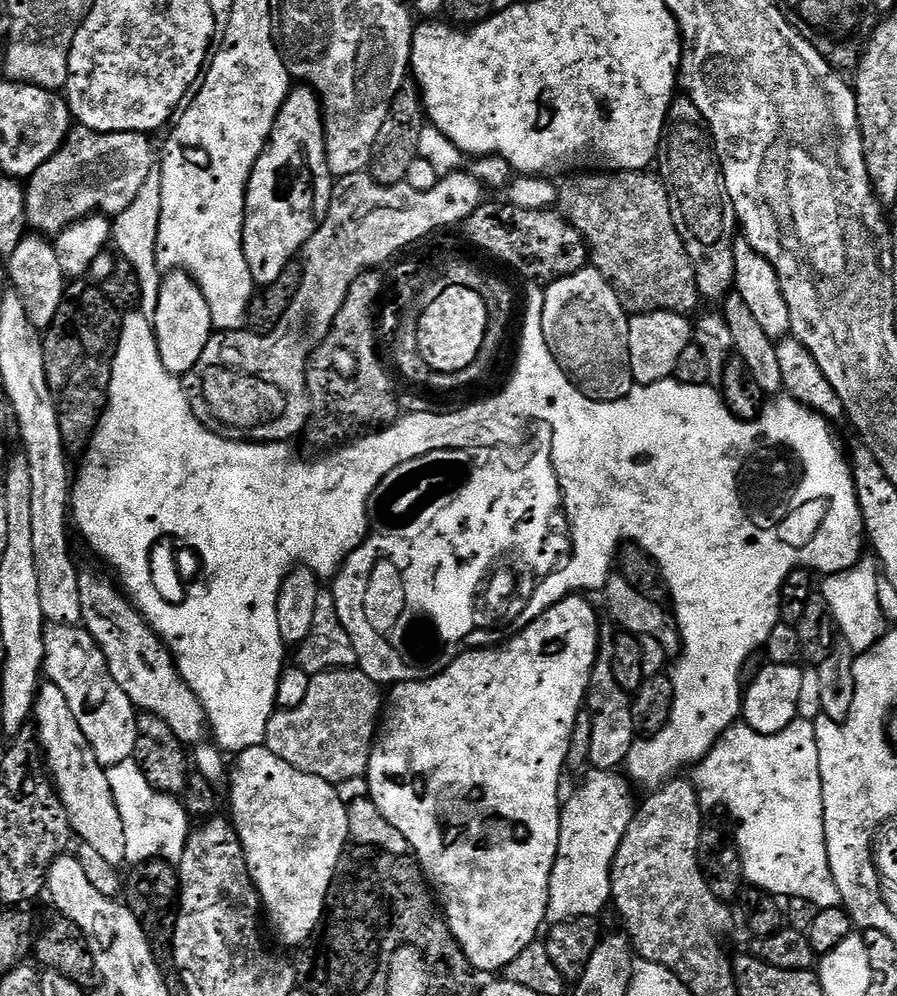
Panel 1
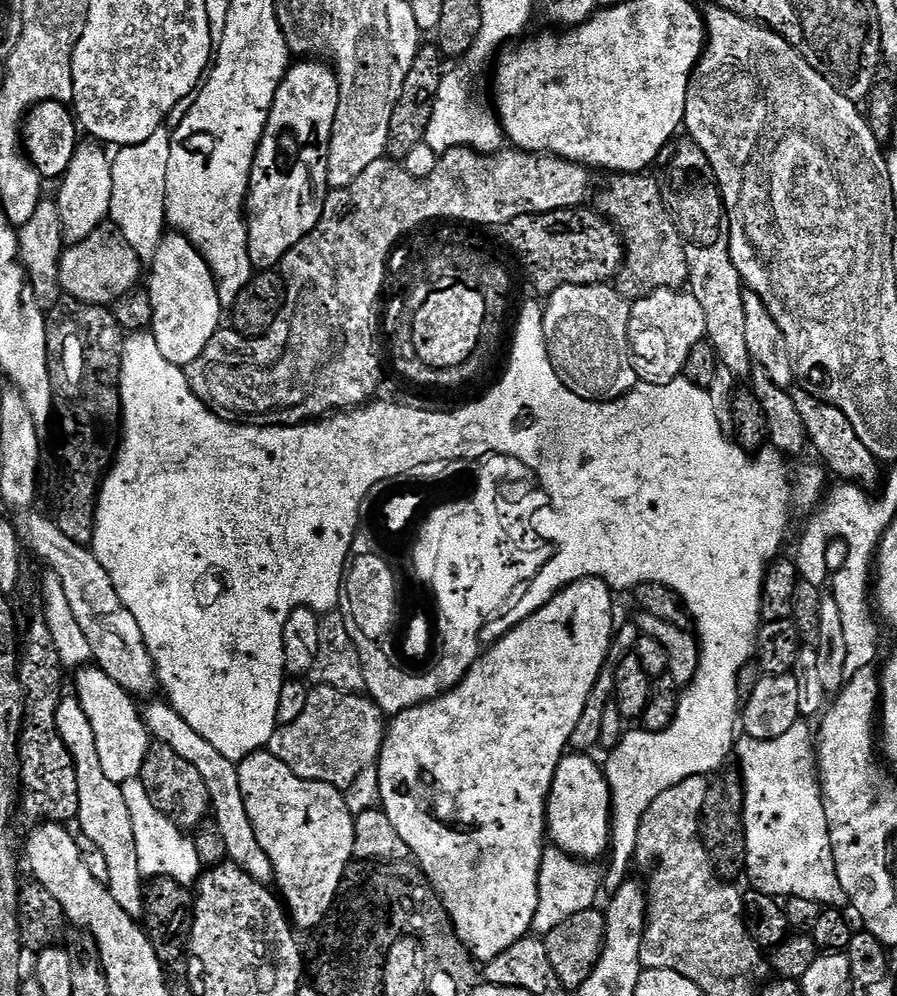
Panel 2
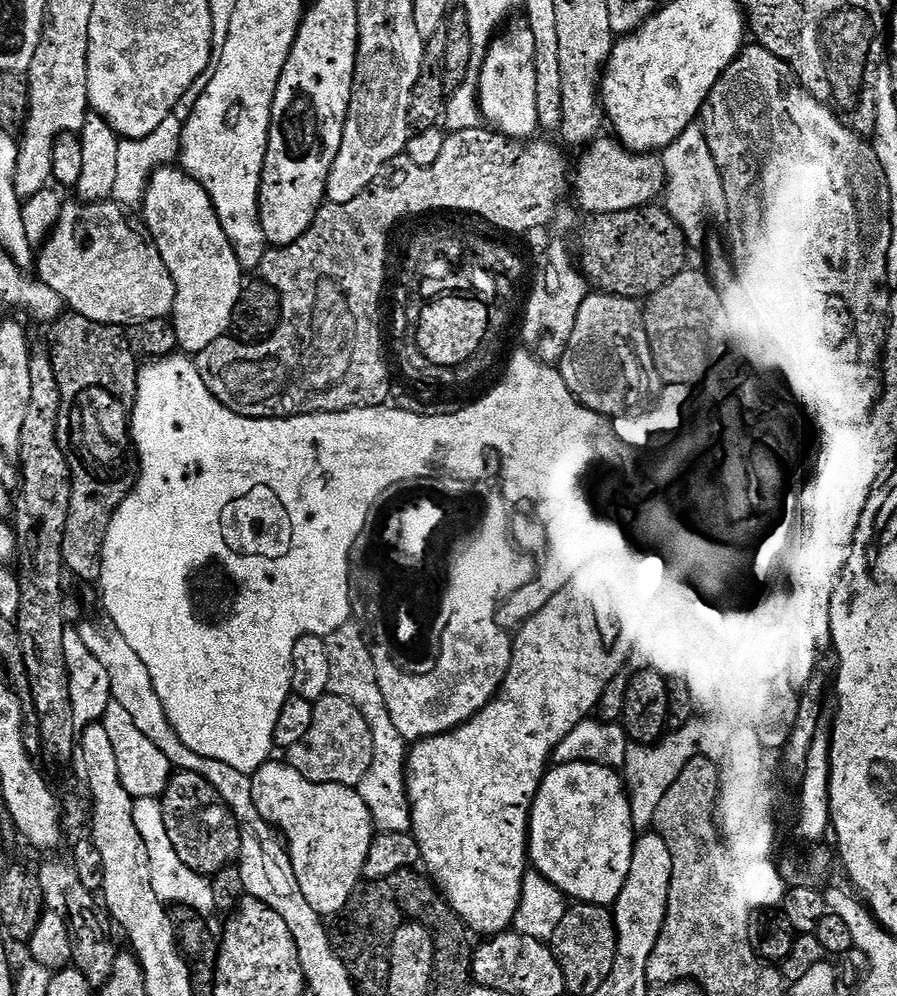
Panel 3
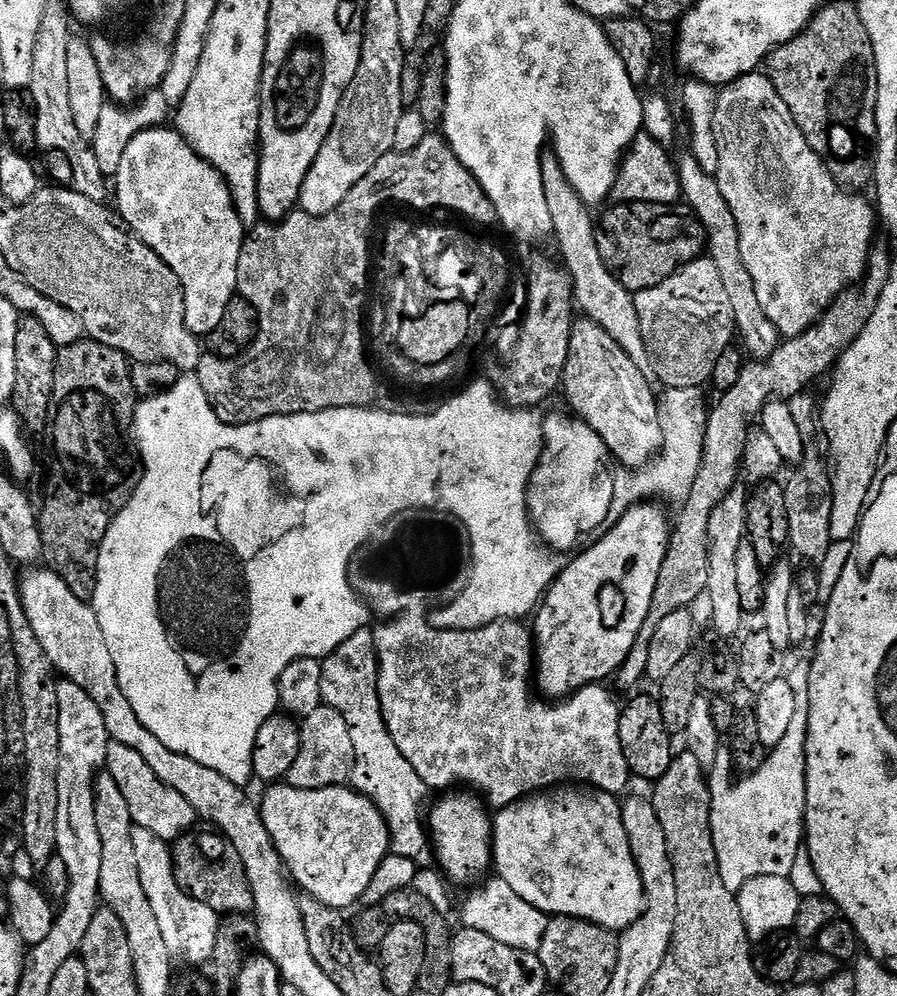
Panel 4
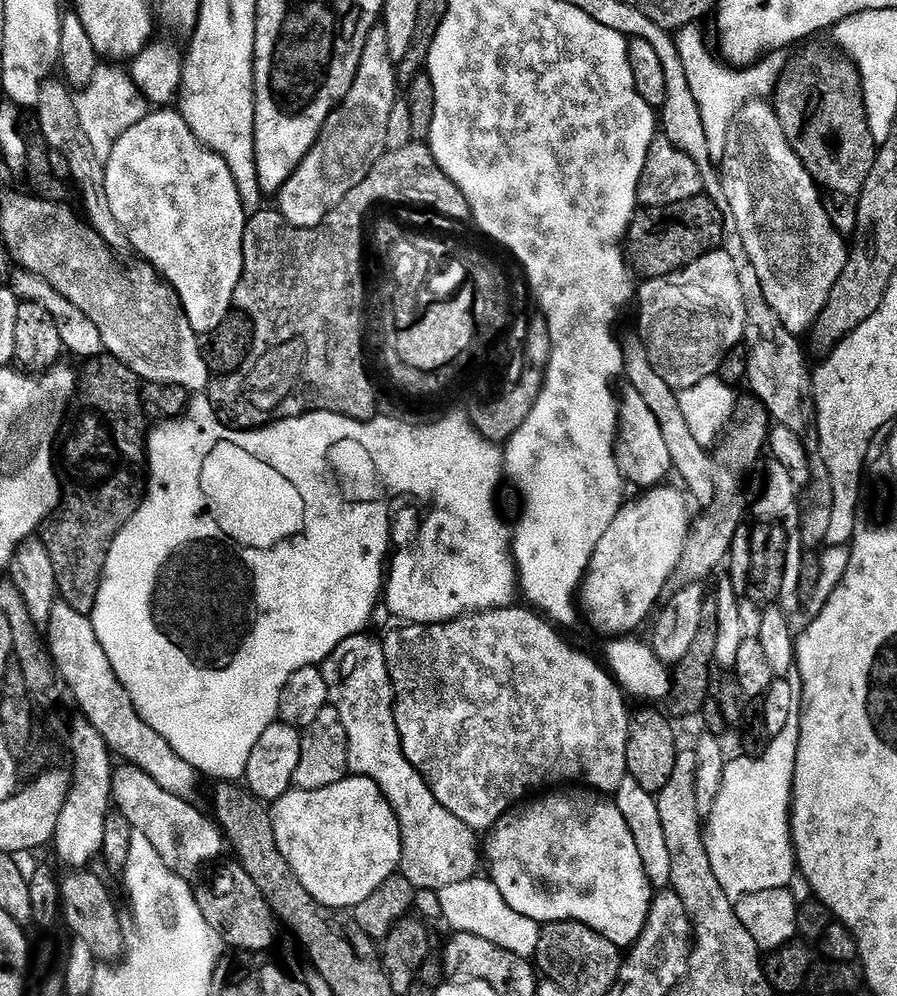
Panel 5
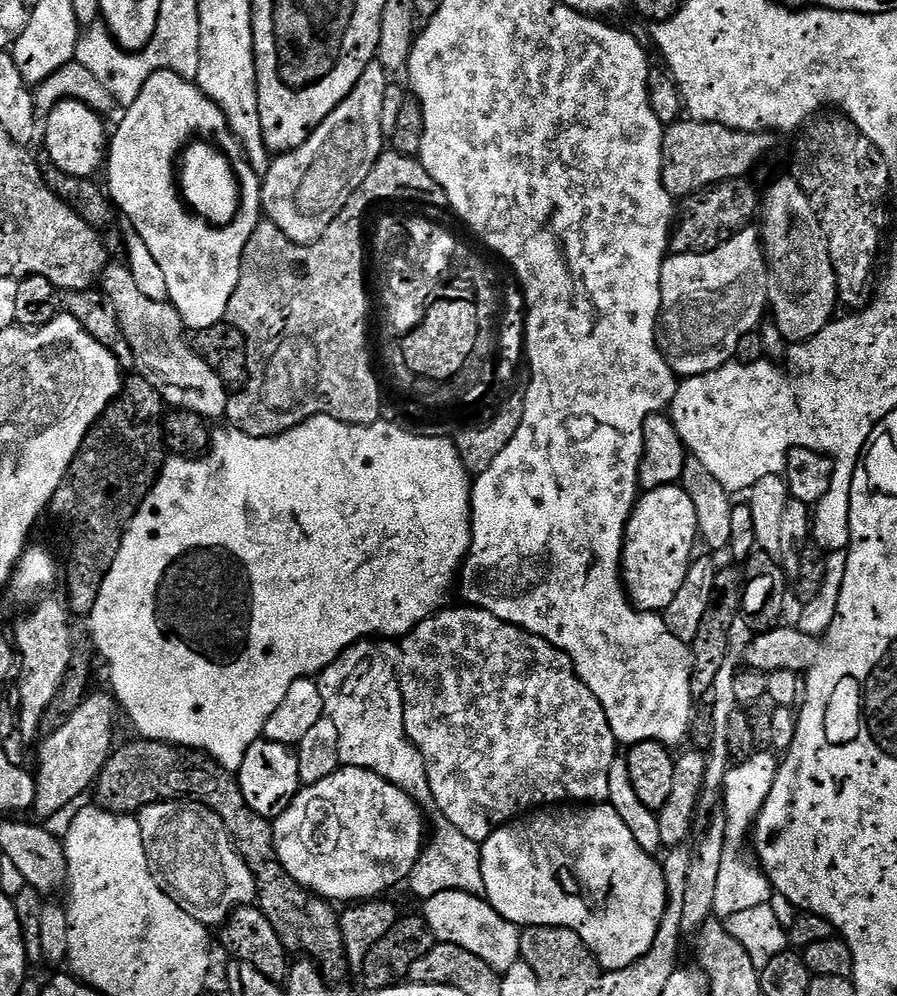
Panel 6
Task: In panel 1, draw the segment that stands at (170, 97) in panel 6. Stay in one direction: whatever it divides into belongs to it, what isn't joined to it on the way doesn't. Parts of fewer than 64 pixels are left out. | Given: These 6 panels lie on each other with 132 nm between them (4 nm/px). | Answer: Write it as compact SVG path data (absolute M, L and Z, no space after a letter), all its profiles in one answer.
M172 270L163 277L154 327L162 366L173 376L183 377L198 362L198 358L202 358L206 342L214 335L210 306L206 306L202 290L187 272Z

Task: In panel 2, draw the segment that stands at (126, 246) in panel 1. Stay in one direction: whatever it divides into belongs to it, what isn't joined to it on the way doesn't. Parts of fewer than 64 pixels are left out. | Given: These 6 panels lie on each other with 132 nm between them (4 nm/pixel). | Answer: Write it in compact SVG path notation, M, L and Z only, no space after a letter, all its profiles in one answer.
M161 126L144 142L123 145L112 158L111 181L114 185L109 219L122 231L127 244L144 264L152 262L166 235L166 170L169 169L171 149L171 133Z

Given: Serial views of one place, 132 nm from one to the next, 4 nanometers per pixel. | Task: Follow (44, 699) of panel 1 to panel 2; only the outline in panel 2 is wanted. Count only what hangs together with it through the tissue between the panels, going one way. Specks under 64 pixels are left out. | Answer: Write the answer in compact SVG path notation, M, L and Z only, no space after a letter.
M68 694L61 699L56 711L58 734L66 742L72 761L78 774L78 817L79 831L84 833L102 850L110 870L110 882L107 884L114 902L126 910L126 914L137 918L144 914L144 884L138 870L138 846L134 846L134 826L130 822L130 810L126 810L126 798L121 785L110 782L102 771L102 761L98 759L98 745L94 743L94 730L86 710L82 710L75 695Z

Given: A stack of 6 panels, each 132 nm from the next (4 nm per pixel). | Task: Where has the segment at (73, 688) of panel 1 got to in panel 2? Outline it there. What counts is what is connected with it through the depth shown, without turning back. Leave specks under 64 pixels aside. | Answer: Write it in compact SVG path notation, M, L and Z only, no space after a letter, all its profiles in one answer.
M85 666L75 676L74 695L80 701L82 710L86 710L86 718L90 718L94 743L98 745L98 759L102 761L106 778L121 786L128 780L137 779L150 747L150 733L141 709L136 709L137 701L100 667Z

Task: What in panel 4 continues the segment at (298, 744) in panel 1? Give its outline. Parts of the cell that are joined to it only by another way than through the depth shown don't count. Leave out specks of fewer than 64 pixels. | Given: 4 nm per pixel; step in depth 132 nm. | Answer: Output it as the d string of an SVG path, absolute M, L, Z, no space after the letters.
M323 704L306 716L300 727L301 748L286 782L296 789L324 789L345 785L351 779L356 759L354 742L351 741L350 730L342 714Z

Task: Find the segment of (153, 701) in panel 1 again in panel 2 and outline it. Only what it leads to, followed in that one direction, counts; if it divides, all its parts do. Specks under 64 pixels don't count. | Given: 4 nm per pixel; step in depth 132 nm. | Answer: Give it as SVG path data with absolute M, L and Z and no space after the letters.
M36 510L29 511L23 520L22 532L26 537L27 547L29 544L36 551L37 558L45 560L45 565L62 580L71 612L90 645L95 665L133 697L141 698L140 696L158 692L160 685L156 667L145 639L142 638L142 630L139 629L134 614L130 614L130 610L122 606L122 598L118 598L118 590L114 590L110 574L102 570L102 562L98 562L91 547L70 542L70 538L66 538L66 534L62 534L62 530L56 525L55 519L48 517L47 520L46 517L39 516Z

